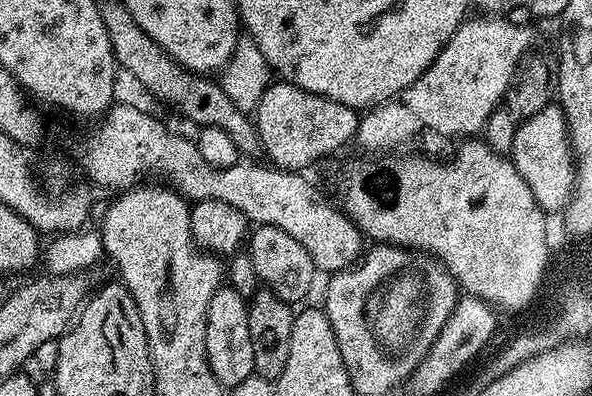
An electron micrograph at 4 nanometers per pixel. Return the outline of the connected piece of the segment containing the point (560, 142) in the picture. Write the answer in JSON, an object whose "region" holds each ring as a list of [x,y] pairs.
{"region":[[[559,105],[542,109],[542,113],[534,113],[534,117],[523,120],[517,126],[510,160],[545,213],[563,212],[572,198],[572,188],[576,185],[576,165],[572,154],[572,140],[568,134],[568,122]]]}

